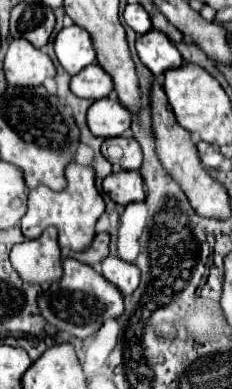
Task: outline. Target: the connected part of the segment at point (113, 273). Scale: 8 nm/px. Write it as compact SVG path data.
M106 257L102 261L102 275L112 281L124 295L132 295L140 281L140 269L134 263L124 263L116 257Z

